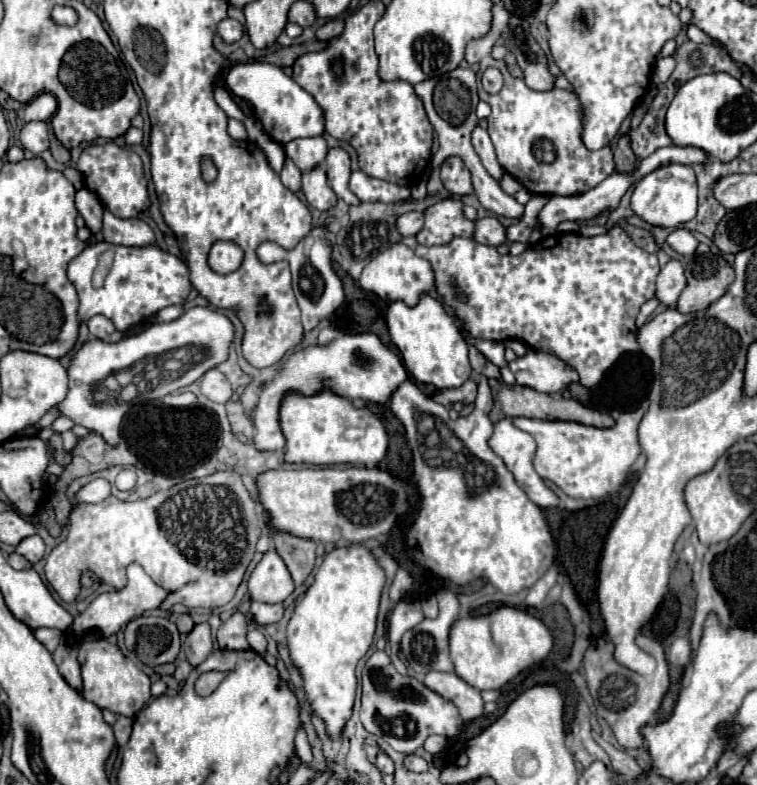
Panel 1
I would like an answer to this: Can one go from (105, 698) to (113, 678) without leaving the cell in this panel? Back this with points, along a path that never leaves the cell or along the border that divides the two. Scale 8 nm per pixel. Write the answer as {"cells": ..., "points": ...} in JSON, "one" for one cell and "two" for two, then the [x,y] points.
{"cells":"one","points":[[103,679]]}

